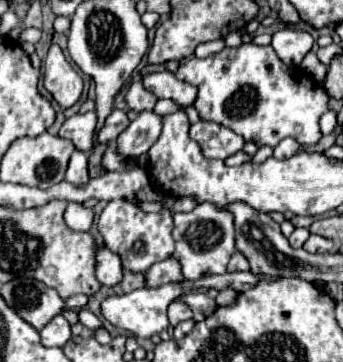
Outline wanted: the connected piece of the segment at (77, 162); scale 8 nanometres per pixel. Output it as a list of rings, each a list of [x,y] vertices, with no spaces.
[[[75,150],[71,160],[69,160],[69,168],[67,168],[67,182],[75,184],[75,186],[85,186],[89,182],[89,172],[87,172],[87,152],[79,152]]]

